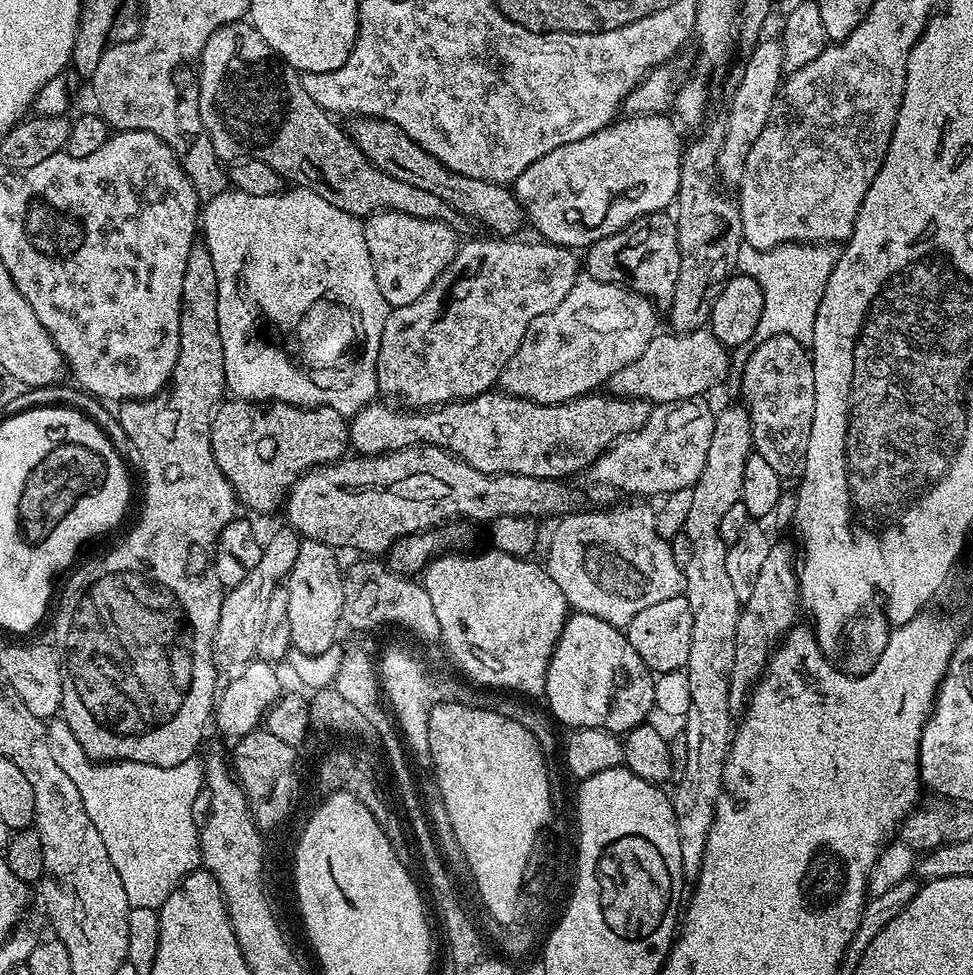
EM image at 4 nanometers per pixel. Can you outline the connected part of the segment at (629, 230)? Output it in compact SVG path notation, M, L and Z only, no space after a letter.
M667 211L646 214L630 222L622 230L594 242L586 249L582 264L587 275L593 280L607 284L622 284L625 288L631 288L633 292L637 292L639 296L651 298L657 305L671 305L674 298L674 286L678 282L680 273L680 247L678 246L676 221Z

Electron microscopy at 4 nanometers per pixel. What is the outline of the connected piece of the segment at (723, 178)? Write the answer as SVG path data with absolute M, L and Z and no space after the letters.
M761 39L760 43L747 53L744 64L744 73L740 76L740 82L732 96L732 102L728 106L728 120L723 121L724 137L722 138L722 150L718 150L718 174L721 185L738 186L742 182L742 174L746 170L746 157L758 142L758 134L762 134L762 126L770 118L770 110L774 106L776 97L780 94L782 81L786 76L784 67L784 55L779 39Z

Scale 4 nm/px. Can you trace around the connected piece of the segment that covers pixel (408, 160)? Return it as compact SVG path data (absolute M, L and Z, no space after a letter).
M357 116L351 121L350 135L352 141L390 178L398 178L401 182L410 182L410 186L418 186L429 194L434 194L446 202L458 214L462 214L465 221L477 220L489 228L489 233L500 238L512 238L517 235L520 227L525 227L526 217L524 208L516 198L516 193L511 187L503 184L492 184L489 180L470 178L466 174L458 174L450 170L434 154L422 150L418 142L414 142L404 133L397 124L391 120L378 120L374 116Z

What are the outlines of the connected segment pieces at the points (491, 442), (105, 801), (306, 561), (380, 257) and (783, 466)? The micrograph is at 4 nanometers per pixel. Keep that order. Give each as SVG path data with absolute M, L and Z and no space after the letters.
M489 390L472 396L468 400L453 400L450 404L442 404L439 408L426 408L423 410L409 410L404 406L397 406L392 402L384 402L388 404L380 404L381 402L373 402L367 404L362 410L358 410L355 416L351 417L348 425L348 438L351 447L362 456L383 456L385 452L397 452L403 448L409 448L415 444L429 444L430 446L438 446L439 448L447 448L453 456L459 456L470 466L474 466L474 470L482 470L486 474L522 474L530 478L542 478L543 480L564 480L572 478L575 472L583 473L592 467L592 463L599 458L601 454L608 451L608 447L614 443L620 436L624 436L628 432L638 430L646 422L646 418L650 418L653 410L653 403L650 400L637 400L635 398L625 398L615 394L607 394L608 396L600 396L601 394L589 394L587 396L579 396L573 400L567 400L561 404L539 404L533 400L523 400L521 396L510 396L503 390Z
M60 716L51 717L47 721L47 736L48 741L50 742L50 754L53 755L54 762L57 763L67 775L69 775L70 782L74 783L74 786L77 787L78 794L82 797L86 814L89 815L90 822L94 824L94 828L98 830L98 834L102 837L102 842L105 843L106 852L110 855L110 860L114 863L114 868L118 872L119 878L122 879L122 886L125 887L129 907L158 910L181 881L183 881L190 873L197 871L202 862L200 859L200 826L198 818L196 820L194 816L194 804L199 794L201 797L204 788L205 779L203 763L196 758L175 764L172 767L162 767L159 764L134 762L133 760L107 762L93 761L90 760L85 750L82 749L81 743L78 742L74 736L73 731L70 730L68 724L66 724L63 717Z
M300 540L300 550L296 554L294 566L289 570L286 577L286 587L290 598L290 638L292 647L306 655L322 654L324 650L329 650L330 646L337 643L336 627L341 627L342 621L342 564L336 561L337 549L328 544L323 544L321 540Z
M375 212L363 221L363 225L366 250L370 250L370 262L374 266L374 278L378 282L378 290L392 308L401 308L422 298L422 294L430 290L438 274L442 274L442 270L446 270L446 266L450 266L450 262L456 257L458 236L449 224L426 218L414 218L410 214Z
M786 334L770 337L756 346L738 378L740 392L745 396L746 407L752 414L752 446L755 455L766 458L766 463L780 477L788 478L795 468L797 471L803 465L806 446L810 442L810 426L814 422L814 366L809 349Z

